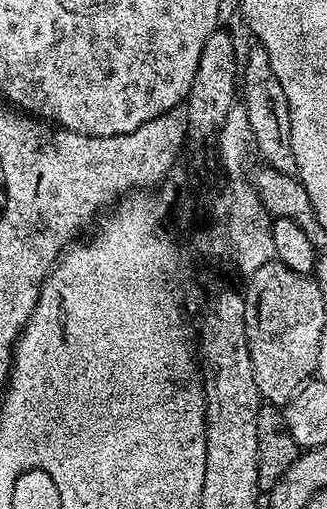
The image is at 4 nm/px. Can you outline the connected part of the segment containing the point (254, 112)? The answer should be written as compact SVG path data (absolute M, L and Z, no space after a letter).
M255 45L248 51L248 60L242 63L242 103L244 99L245 107L242 114L248 121L248 130L254 140L254 147L260 150L264 157L263 162L274 168L278 173L286 173L295 176L296 158L294 157L294 144L290 137L290 104L286 102L286 92L282 89L282 81L278 81L278 73L270 69L270 57L263 45Z

